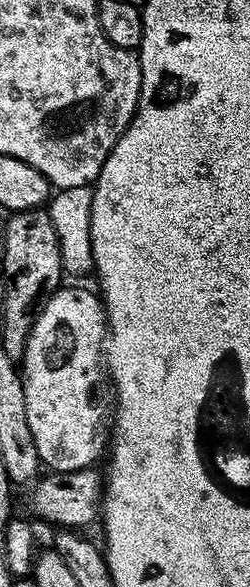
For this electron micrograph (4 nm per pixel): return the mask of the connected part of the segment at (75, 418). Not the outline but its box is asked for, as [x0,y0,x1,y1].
[21,285,108,473]

